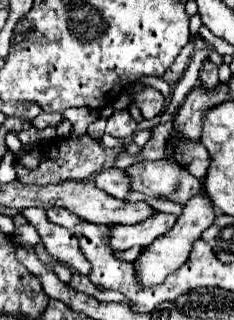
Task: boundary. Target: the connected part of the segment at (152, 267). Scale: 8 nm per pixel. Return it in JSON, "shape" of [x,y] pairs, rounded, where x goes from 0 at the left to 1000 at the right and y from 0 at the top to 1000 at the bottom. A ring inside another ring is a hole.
{"shape":[[[876,606],[816,619],[791,644],[782,644],[782,669],[756,681],[748,713],[731,713],[731,725],[714,725],[714,738],[679,738],[654,750],[654,763],[620,769],[603,781],[603,794],[560,819],[577,825],[577,869],[594,875],[594,888],[620,900],[645,900],[662,888],[688,888],[697,875],[714,875],[714,863],[731,863],[731,850],[748,850],[748,838],[774,838],[782,819],[799,819],[799,800],[816,794],[825,763],[859,744],[859,731],[876,725],[885,706],[902,706],[902,694],[919,688],[919,650],[902,638],[902,625],[885,625]]]}

